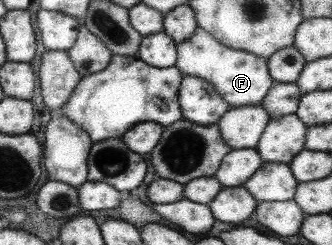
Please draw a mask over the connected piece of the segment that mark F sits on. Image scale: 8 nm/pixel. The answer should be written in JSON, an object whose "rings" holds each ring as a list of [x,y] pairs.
{"rings":[[[199,26],[189,39],[176,43],[174,65],[182,76],[193,75],[207,81],[230,107],[261,104],[274,82],[269,76],[266,59],[238,49],[227,48]]]}

